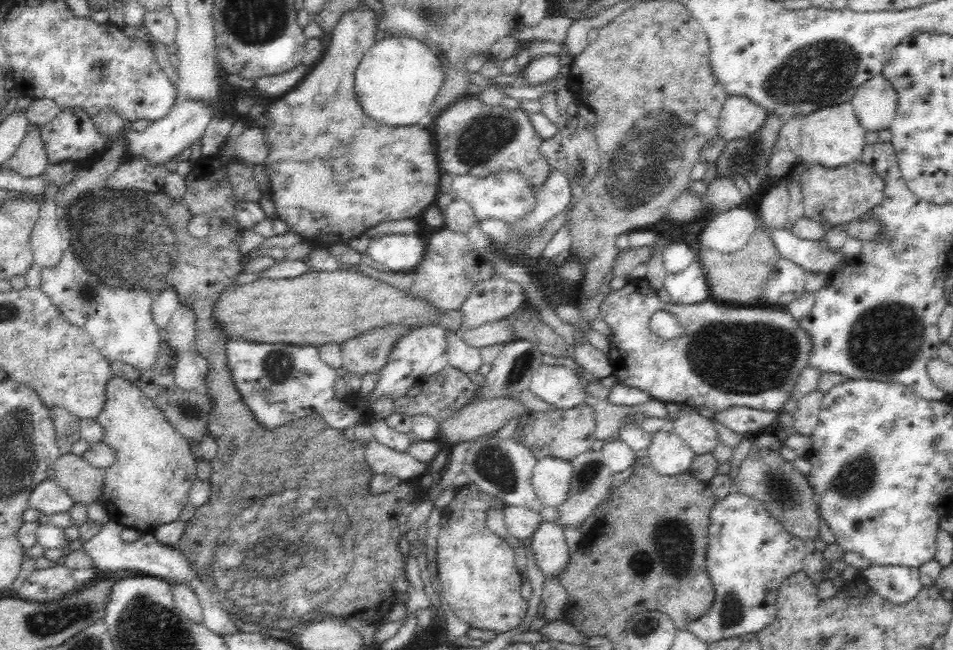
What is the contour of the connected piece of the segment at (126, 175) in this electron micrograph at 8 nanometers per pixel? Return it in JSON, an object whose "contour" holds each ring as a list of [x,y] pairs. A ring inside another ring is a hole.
{"contour":[[[131,156],[110,174],[107,186],[120,190],[138,188],[138,190],[162,193],[169,172],[166,163],[152,163],[146,157]]]}

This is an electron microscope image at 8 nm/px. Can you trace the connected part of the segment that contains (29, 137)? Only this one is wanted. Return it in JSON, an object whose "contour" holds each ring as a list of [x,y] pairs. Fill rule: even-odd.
{"contour":[[[30,123],[23,141],[4,167],[13,168],[22,176],[38,176],[44,173],[48,164],[46,145],[42,141],[42,129],[38,125]]]}

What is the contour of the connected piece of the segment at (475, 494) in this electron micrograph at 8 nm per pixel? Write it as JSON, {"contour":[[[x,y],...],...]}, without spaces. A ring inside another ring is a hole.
{"contour":[[[477,484],[460,487],[452,502],[441,510],[436,558],[441,592],[450,609],[471,627],[494,633],[518,626],[527,608],[520,595],[523,582],[516,566],[516,550],[485,525],[486,511],[496,505],[506,508],[501,498],[482,492]]]}

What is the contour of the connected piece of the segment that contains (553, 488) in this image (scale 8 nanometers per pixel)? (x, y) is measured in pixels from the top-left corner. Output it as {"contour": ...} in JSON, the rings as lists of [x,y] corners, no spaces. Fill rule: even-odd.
{"contour":[[[556,457],[537,460],[532,474],[532,486],[544,507],[560,508],[568,500],[570,482],[571,461]]]}

